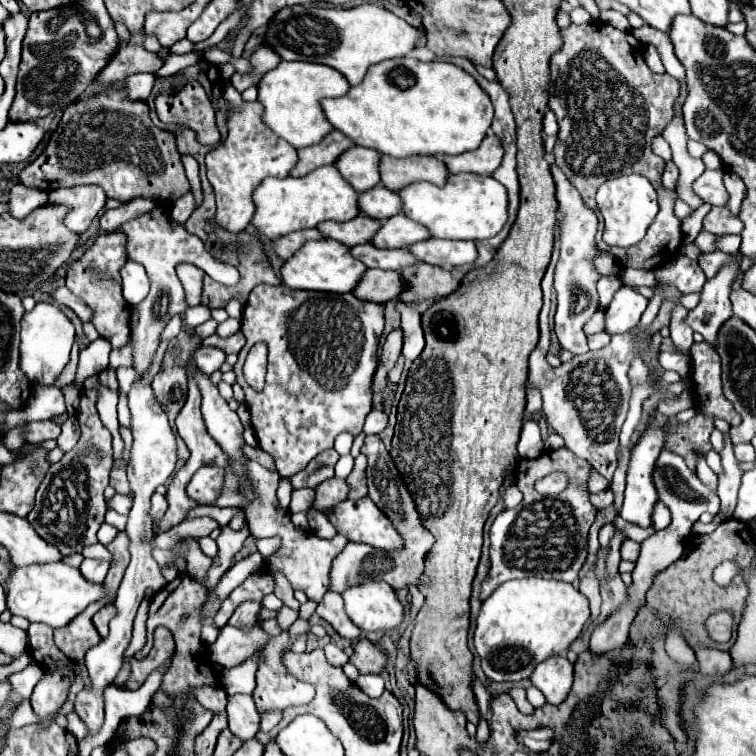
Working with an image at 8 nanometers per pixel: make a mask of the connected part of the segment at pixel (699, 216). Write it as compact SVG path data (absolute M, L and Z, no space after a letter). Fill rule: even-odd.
M702 205L698 207L690 217L682 219L682 233L684 233L684 245L688 243L694 243L696 235L702 231L702 219L706 217L706 213L710 211L710 205Z

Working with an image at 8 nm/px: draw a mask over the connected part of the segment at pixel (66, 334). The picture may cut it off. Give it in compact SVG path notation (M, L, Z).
M38 303L30 313L26 313L22 317L22 343L20 343L20 369L24 371L24 375L36 383L36 385L48 385L48 387L56 387L56 381L60 377L60 373L64 371L64 367L70 361L70 349L74 345L74 325L68 321L68 317L52 303Z

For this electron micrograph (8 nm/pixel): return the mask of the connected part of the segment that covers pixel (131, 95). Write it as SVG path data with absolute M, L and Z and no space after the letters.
M138 73L138 75L130 75L128 79L124 79L122 89L128 91L128 99L136 99L136 101L146 101L146 97L152 91L154 85L154 75L150 73Z

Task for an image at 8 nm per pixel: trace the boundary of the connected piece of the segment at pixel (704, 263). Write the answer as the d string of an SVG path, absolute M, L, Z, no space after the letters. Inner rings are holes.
M722 251L700 253L698 261L700 261L700 267L704 269L706 277L716 277L716 273L722 269L722 263L724 263L724 265L730 265L730 263L732 263L732 255L726 255L726 253L722 253Z

